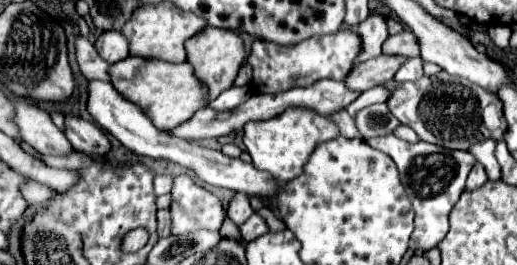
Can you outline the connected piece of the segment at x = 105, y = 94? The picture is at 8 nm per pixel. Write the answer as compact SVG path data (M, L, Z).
M89 81L87 109L89 109L91 117L95 119L95 123L99 127L103 127L113 137L117 137L133 153L147 155L151 159L165 159L165 161L177 163L177 165L189 169L191 173L195 173L197 179L201 179L209 185L225 187L225 189L231 189L231 191L237 191L237 193L247 193L247 195L263 195L263 197L275 195L277 189L279 189L279 185L267 173L255 169L251 163L243 163L241 159L227 157L217 149L209 149L209 147L203 147L195 141L179 139L179 137L171 135L169 131L157 129L151 123L151 119L147 117L147 113L143 109L139 109L135 103L127 101L111 83Z

